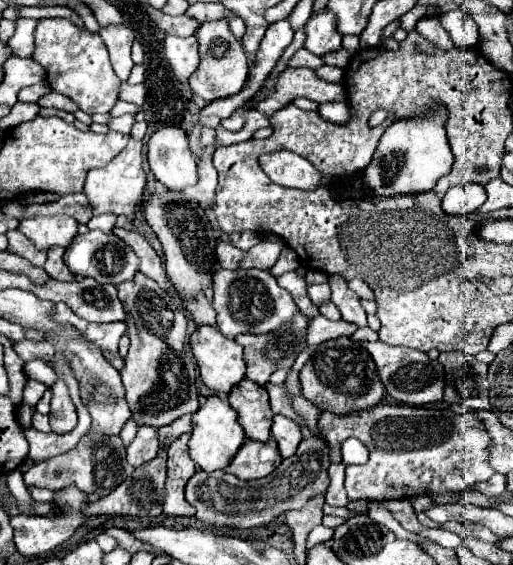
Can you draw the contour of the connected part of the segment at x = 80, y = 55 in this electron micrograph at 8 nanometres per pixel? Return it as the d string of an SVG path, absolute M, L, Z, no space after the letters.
M46 18L38 22L34 38L36 46L32 58L44 66L46 82L52 90L72 98L78 108L90 116L96 112L110 112L114 108L118 102L120 78L114 74L108 60L108 50L98 34L92 34L86 28L76 28L68 20Z

